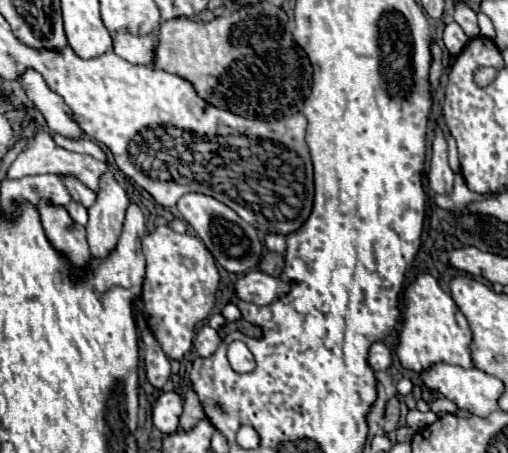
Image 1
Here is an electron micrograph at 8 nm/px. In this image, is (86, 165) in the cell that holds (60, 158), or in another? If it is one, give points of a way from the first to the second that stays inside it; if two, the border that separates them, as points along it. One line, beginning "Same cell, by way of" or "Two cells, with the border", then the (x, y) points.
Same cell, by way of (73, 159)

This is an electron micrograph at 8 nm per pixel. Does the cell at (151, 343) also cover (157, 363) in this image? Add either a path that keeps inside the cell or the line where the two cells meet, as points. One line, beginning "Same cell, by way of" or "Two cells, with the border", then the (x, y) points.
Same cell, by way of (159, 353)

